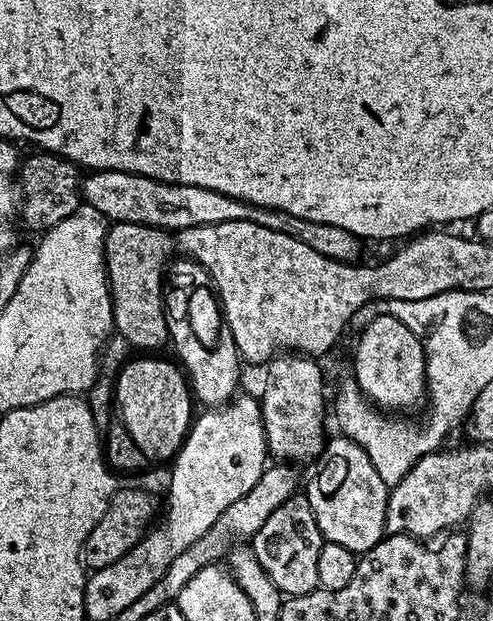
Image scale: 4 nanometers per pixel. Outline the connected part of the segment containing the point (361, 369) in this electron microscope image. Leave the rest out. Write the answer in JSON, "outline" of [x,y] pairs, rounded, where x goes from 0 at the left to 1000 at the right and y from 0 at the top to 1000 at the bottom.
{"outline":[[[801,504],[771,506],[757,519],[740,522],[738,533],[722,551],[722,578],[716,580],[714,589],[722,594],[718,614],[738,639],[781,663],[828,660],[834,654],[844,654],[850,647],[854,652],[862,646],[868,589],[860,585],[860,556],[832,528],[824,528],[824,522],[811,519]]]}

